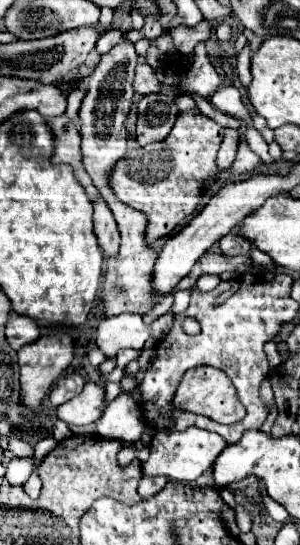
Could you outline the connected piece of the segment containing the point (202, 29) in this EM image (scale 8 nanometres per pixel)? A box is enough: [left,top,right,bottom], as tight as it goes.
[170,20,212,58]

